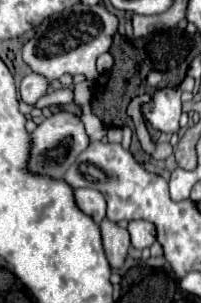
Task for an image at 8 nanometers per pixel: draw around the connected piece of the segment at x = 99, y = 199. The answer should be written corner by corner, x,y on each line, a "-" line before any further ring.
75,189
75,203
77,207
89,215
95,223
101,223
105,219
105,199
95,189

